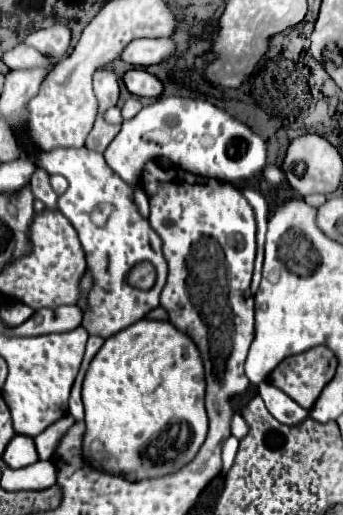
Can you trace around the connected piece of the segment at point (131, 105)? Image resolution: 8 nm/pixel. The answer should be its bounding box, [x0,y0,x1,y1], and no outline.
[122,96,142,118]

